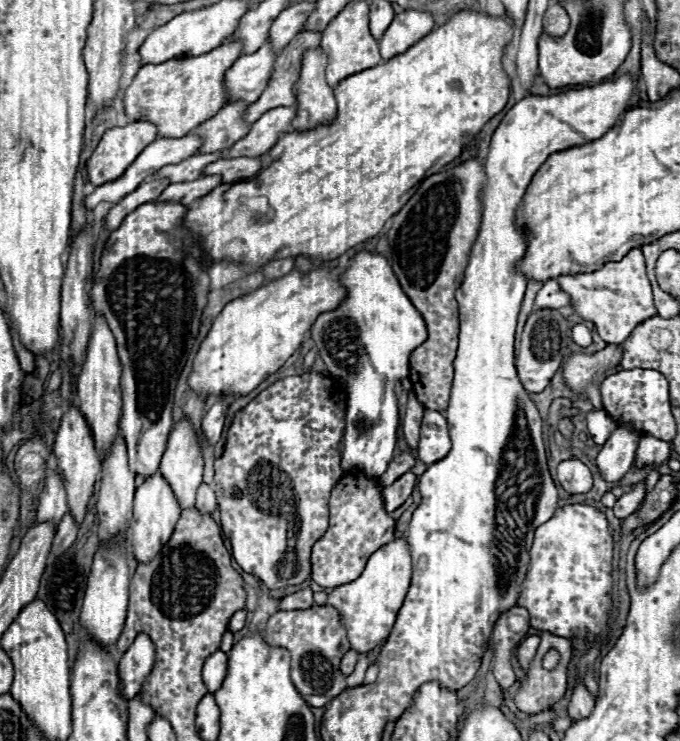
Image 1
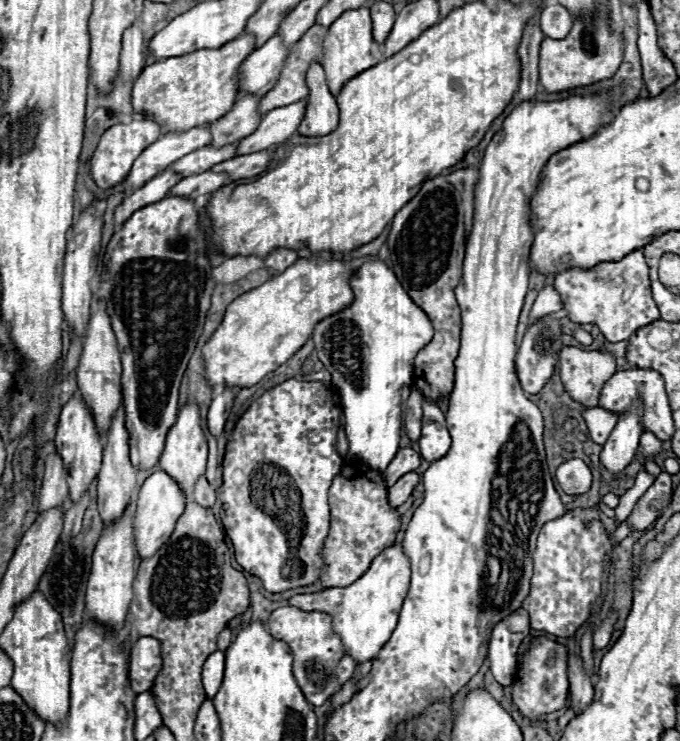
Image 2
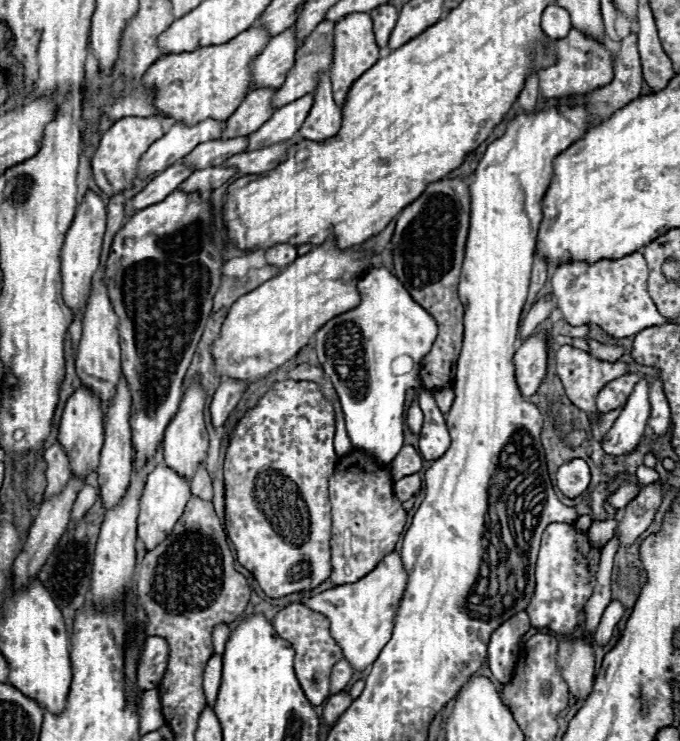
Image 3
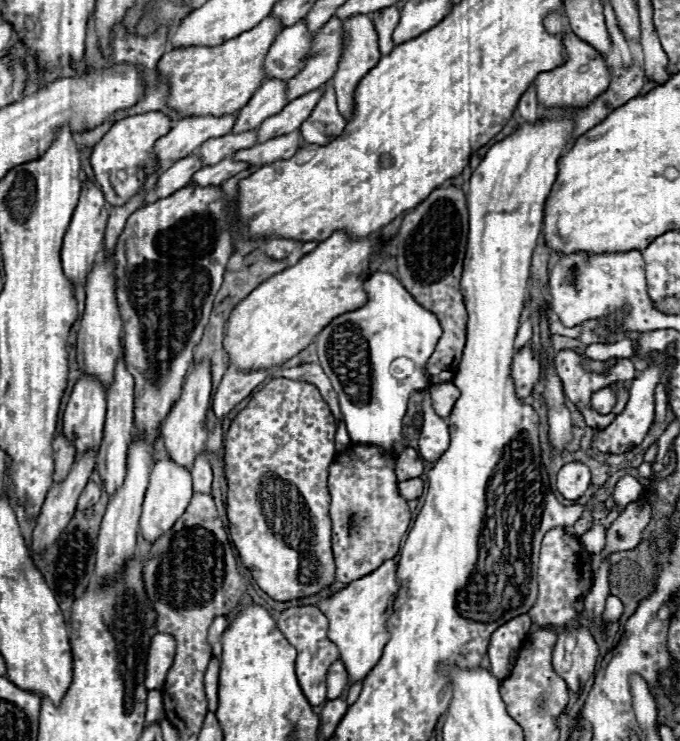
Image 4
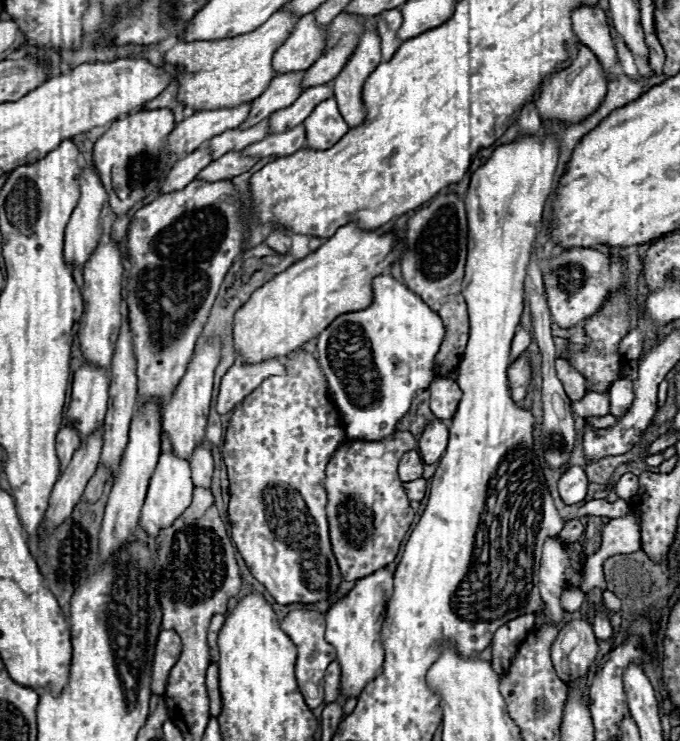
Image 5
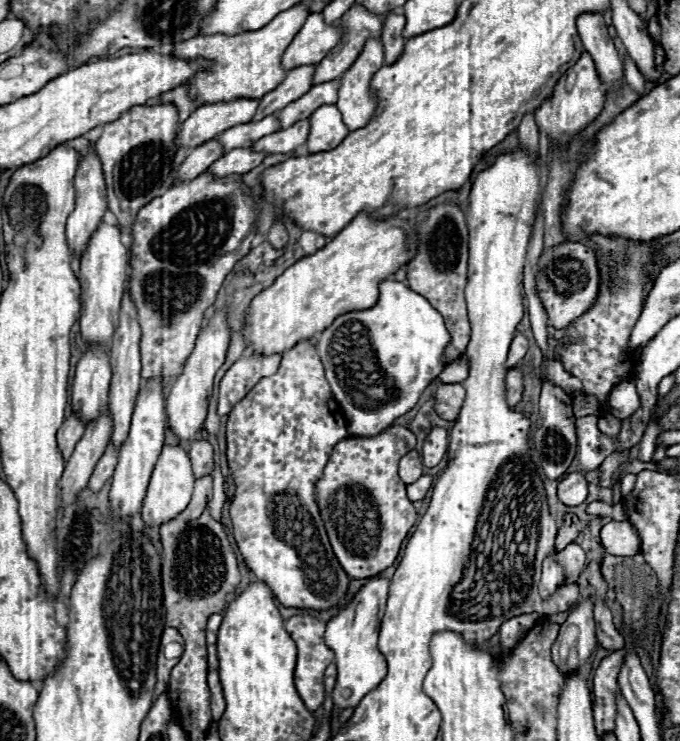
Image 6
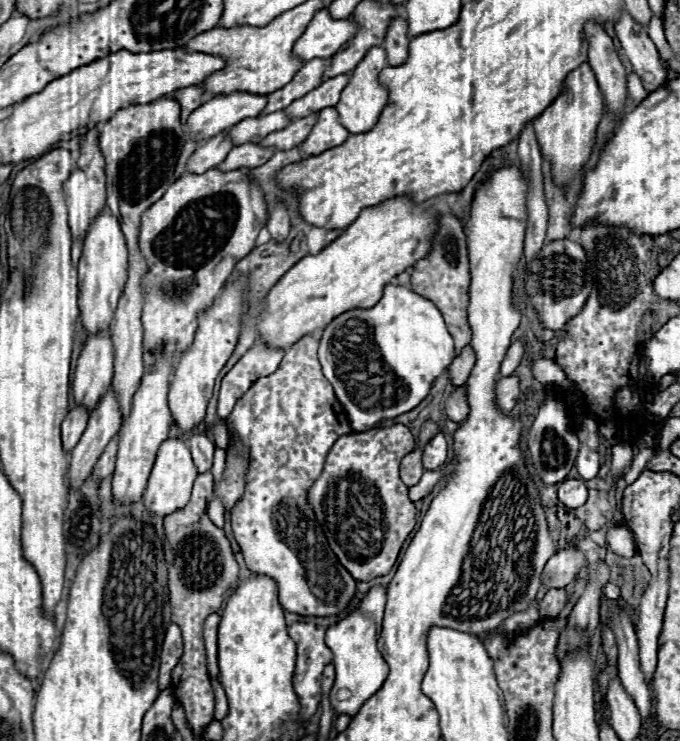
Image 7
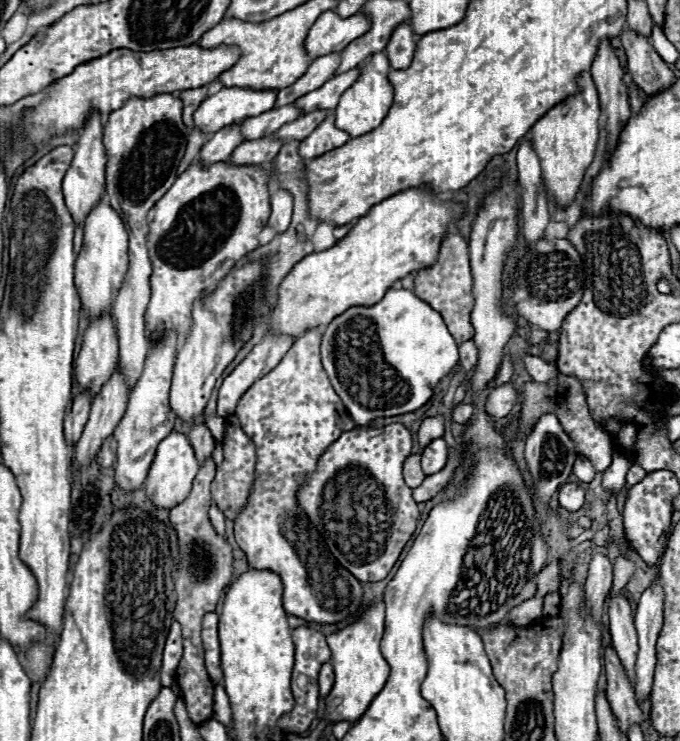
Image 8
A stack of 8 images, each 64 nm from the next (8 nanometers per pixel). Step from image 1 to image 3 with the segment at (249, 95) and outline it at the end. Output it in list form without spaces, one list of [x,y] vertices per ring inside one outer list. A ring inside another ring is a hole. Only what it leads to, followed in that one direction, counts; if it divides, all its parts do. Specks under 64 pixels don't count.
[[[284,30],[270,38],[266,48],[250,64],[252,88],[282,86],[282,78],[286,78],[286,70],[294,64],[294,50],[298,50],[298,46],[300,40],[294,38],[292,30]]]

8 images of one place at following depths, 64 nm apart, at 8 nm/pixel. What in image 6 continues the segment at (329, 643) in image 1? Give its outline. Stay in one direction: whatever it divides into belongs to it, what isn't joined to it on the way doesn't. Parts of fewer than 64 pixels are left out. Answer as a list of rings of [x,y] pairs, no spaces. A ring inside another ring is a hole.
[[[292,616],[284,622],[286,632],[292,636],[292,640],[298,644],[298,662],[296,662],[296,672],[294,672],[294,682],[298,688],[300,698],[304,700],[306,708],[314,712],[322,702],[324,702],[324,670],[326,666],[334,660],[334,652],[324,644],[324,630],[326,624],[314,616]]]

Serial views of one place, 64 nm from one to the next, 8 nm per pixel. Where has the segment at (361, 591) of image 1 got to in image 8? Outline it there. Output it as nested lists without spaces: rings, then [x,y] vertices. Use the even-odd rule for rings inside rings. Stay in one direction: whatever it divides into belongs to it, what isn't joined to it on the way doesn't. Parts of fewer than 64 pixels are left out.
[[[376,600],[352,624],[340,628],[338,632],[334,632],[326,638],[328,646],[332,650],[330,662],[336,672],[336,680],[334,680],[332,692],[326,698],[326,712],[324,712],[324,716],[328,718],[330,724],[340,722],[340,720],[356,722],[364,714],[364,710],[368,708],[372,698],[386,684],[390,666],[380,654],[382,634],[384,634],[384,602]]]

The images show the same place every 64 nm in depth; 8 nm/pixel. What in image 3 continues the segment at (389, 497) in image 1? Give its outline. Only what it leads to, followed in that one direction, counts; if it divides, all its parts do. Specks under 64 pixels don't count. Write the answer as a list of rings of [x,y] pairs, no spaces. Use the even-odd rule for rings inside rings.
[[[410,474],[410,476],[404,476],[402,480],[394,482],[394,496],[400,500],[400,502],[406,502],[408,498],[412,498],[420,488],[420,476],[418,474]]]

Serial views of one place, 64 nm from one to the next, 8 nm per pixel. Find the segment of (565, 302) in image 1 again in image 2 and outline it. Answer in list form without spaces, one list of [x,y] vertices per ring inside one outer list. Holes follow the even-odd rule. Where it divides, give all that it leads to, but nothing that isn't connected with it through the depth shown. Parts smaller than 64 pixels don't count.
[[[544,286],[540,292],[538,292],[538,298],[532,306],[532,312],[530,312],[530,322],[534,318],[542,318],[542,314],[552,314],[556,310],[562,308],[562,298],[560,294],[556,292],[554,286]]]

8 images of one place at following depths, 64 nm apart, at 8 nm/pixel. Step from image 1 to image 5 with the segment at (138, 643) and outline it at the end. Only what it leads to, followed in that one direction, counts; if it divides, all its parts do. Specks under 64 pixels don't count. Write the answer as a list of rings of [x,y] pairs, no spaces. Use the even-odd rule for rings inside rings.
[[[162,630],[158,634],[156,652],[154,652],[154,660],[152,660],[152,682],[150,682],[150,688],[154,694],[164,694],[168,672],[180,656],[180,648],[182,648],[182,644],[174,630]]]

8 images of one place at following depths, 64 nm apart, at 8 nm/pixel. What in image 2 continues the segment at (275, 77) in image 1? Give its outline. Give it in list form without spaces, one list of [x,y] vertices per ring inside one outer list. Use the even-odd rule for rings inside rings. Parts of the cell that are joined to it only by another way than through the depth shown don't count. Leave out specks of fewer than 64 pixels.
[[[312,26],[296,44],[292,44],[288,58],[284,60],[284,66],[280,70],[278,82],[266,96],[262,96],[258,104],[258,114],[266,114],[266,110],[272,110],[274,106],[288,106],[290,102],[298,102],[308,94],[304,82],[306,70],[310,62],[322,60],[324,36],[326,28]]]

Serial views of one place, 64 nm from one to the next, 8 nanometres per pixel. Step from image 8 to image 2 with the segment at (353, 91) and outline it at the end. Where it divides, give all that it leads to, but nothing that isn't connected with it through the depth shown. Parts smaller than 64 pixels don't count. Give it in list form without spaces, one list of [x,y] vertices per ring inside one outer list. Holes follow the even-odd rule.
[[[356,8],[356,10],[346,10],[340,18],[332,22],[328,28],[328,34],[324,38],[324,58],[322,66],[326,70],[326,82],[330,86],[330,92],[336,96],[342,86],[358,76],[362,70],[368,70],[370,66],[376,66],[382,60],[380,44],[374,42],[372,38],[372,22],[370,22],[370,10],[368,8]]]

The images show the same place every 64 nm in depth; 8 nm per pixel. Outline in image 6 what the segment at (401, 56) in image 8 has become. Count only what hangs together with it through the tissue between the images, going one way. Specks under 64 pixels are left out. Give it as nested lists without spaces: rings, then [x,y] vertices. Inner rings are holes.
[[[388,12],[384,16],[382,34],[380,34],[380,40],[384,44],[384,62],[394,62],[394,58],[398,58],[398,54],[402,54],[402,42],[406,42],[402,38],[404,24],[406,24],[406,18],[402,14]]]

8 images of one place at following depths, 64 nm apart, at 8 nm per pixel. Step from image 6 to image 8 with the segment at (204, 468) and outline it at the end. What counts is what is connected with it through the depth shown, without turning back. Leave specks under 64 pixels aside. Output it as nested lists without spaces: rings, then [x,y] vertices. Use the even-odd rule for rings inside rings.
[[[194,422],[194,424],[190,424],[190,428],[192,428],[192,430],[190,430],[190,434],[188,434],[188,440],[190,440],[192,448],[194,448],[194,454],[196,454],[198,464],[202,466],[204,460],[208,460],[208,458],[212,456],[216,442],[214,442],[210,430],[208,430],[202,422]]]

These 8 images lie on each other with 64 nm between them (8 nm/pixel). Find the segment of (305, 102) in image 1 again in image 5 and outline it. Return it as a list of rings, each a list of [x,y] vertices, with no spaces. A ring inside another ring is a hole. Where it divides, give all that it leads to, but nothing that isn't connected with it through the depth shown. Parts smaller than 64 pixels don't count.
[[[332,96],[314,108],[314,112],[304,120],[304,128],[306,128],[308,148],[326,150],[334,146],[334,142],[338,142],[342,134],[346,134],[348,124],[340,116],[336,100]]]

